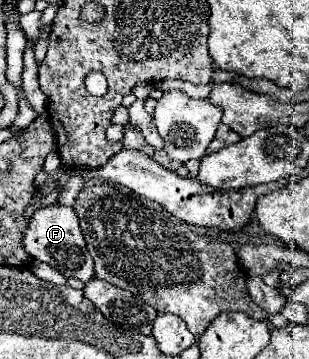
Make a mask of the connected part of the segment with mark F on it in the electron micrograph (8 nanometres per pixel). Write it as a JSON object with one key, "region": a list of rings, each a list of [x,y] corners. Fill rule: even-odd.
{"region":[[[42,206],[34,212],[34,216],[28,222],[28,228],[24,230],[24,250],[38,262],[50,264],[52,268],[60,270],[66,278],[74,276],[82,282],[88,282],[94,278],[94,262],[92,256],[86,250],[84,236],[80,232],[78,216],[72,208],[66,206]]]}

